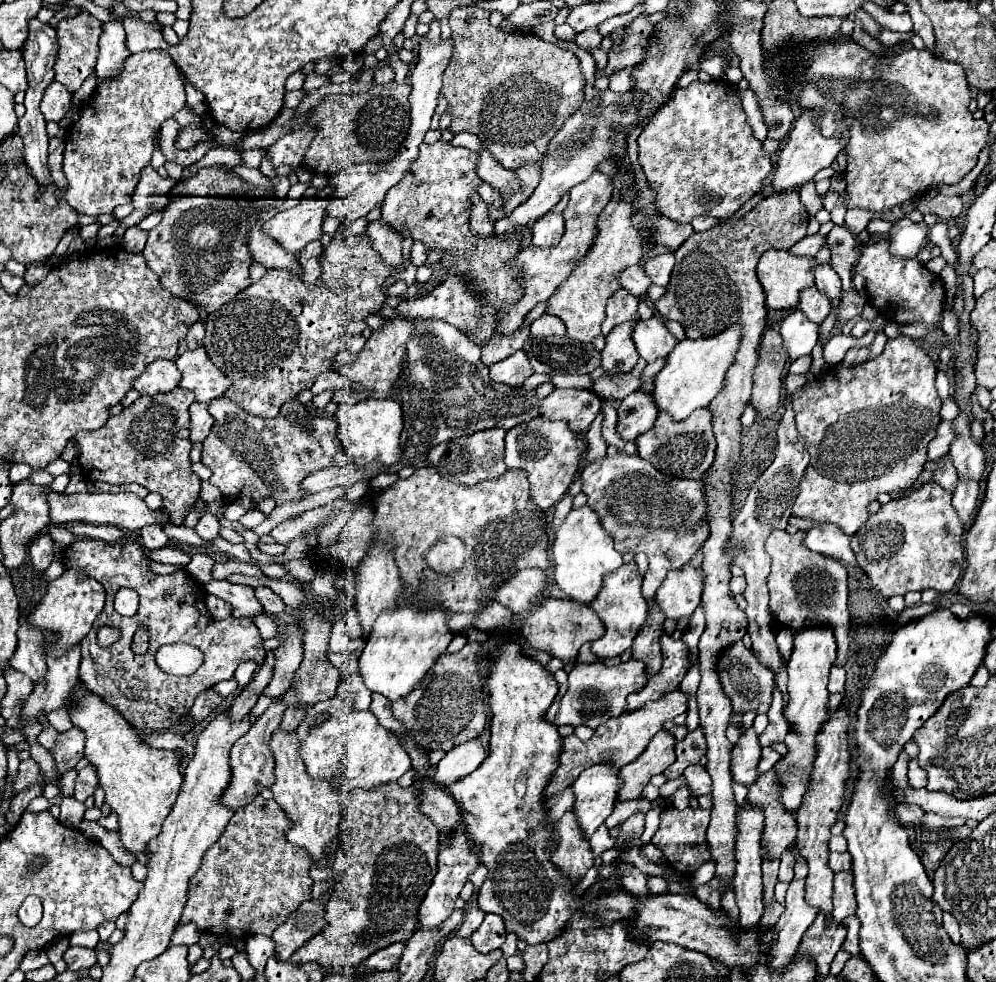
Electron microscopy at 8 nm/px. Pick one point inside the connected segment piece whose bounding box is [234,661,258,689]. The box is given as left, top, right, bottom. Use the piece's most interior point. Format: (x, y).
(245, 671)

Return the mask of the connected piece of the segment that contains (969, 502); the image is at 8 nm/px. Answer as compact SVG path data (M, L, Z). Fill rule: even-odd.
M958 477L952 505L958 511L964 525L970 525L970 515L976 507L976 501L978 501L978 483L970 483L970 479Z

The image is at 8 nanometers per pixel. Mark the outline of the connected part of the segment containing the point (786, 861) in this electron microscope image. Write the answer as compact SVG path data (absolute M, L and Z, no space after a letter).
M788 847L780 857L780 881L792 881L794 871L794 853L792 847Z

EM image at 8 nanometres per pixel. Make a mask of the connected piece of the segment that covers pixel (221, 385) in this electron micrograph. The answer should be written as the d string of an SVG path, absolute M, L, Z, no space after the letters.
M204 347L188 349L176 359L176 365L182 373L180 387L192 391L198 401L212 401L232 385L230 379L208 359Z

